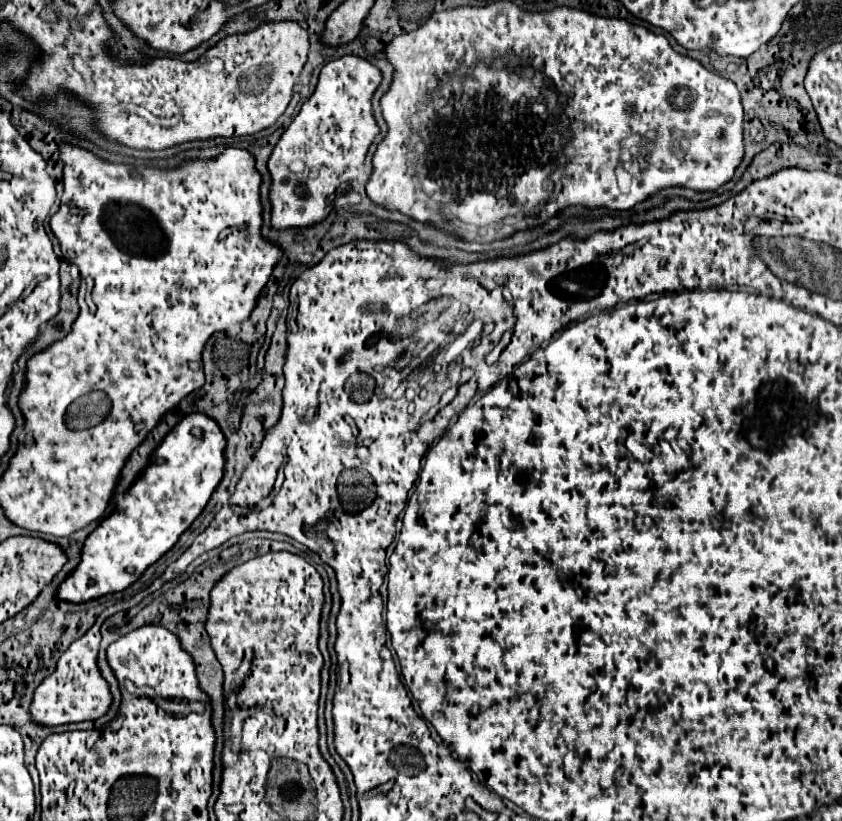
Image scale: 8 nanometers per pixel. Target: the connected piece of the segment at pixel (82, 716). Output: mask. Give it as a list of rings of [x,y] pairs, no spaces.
[[[92,629],[76,639],[58,659],[54,673],[50,673],[34,691],[30,715],[34,723],[44,727],[64,725],[64,723],[80,723],[88,719],[98,719],[108,711],[112,703],[112,695],[108,691],[108,683],[102,679],[96,659],[92,659]]]

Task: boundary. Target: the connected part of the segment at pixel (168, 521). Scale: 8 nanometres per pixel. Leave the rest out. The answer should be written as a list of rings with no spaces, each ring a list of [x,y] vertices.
[[[204,413],[186,415],[168,439],[156,447],[156,455],[152,455],[152,463],[148,463],[148,471],[140,475],[136,485],[128,489],[124,499],[116,505],[116,509],[100,521],[100,525],[86,537],[80,555],[80,567],[72,571],[56,589],[56,597],[70,603],[84,603],[90,599],[98,599],[108,593],[122,591],[130,587],[152,563],[156,563],[166,551],[174,547],[180,535],[192,525],[192,521],[202,513],[210,495],[218,487],[224,475],[224,447],[226,439],[218,427],[218,423]]]

